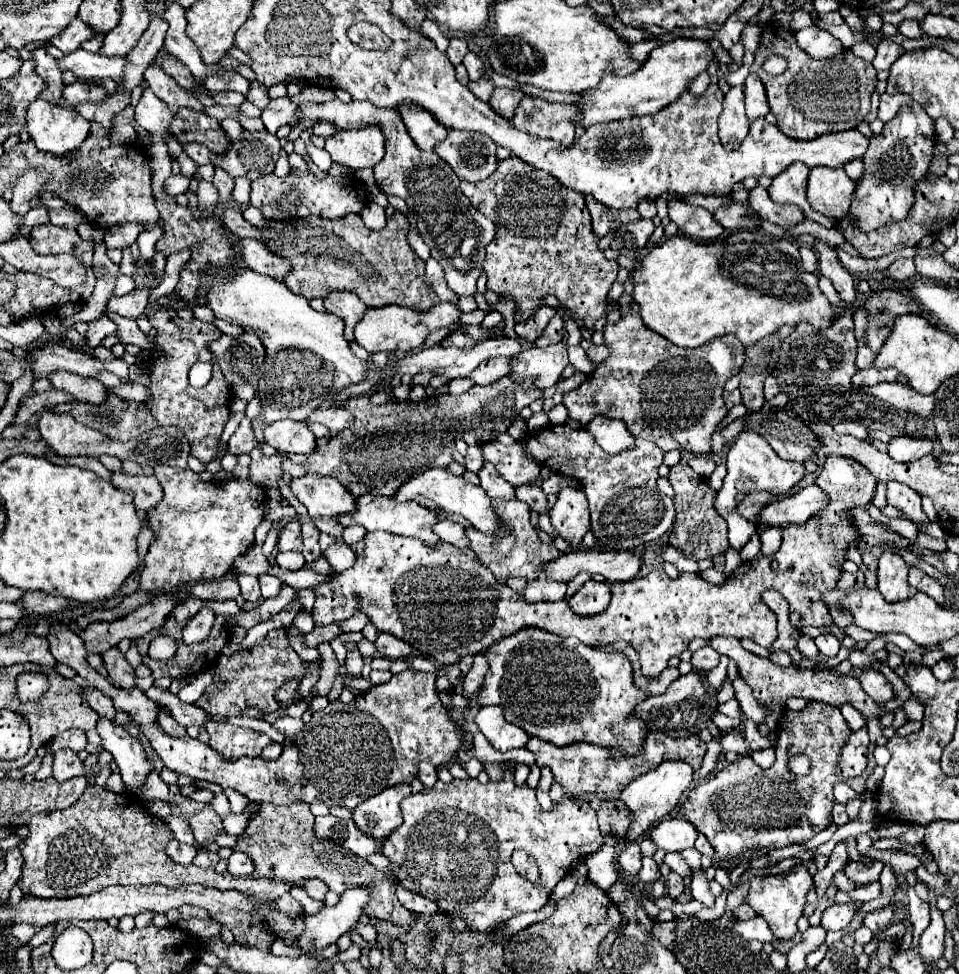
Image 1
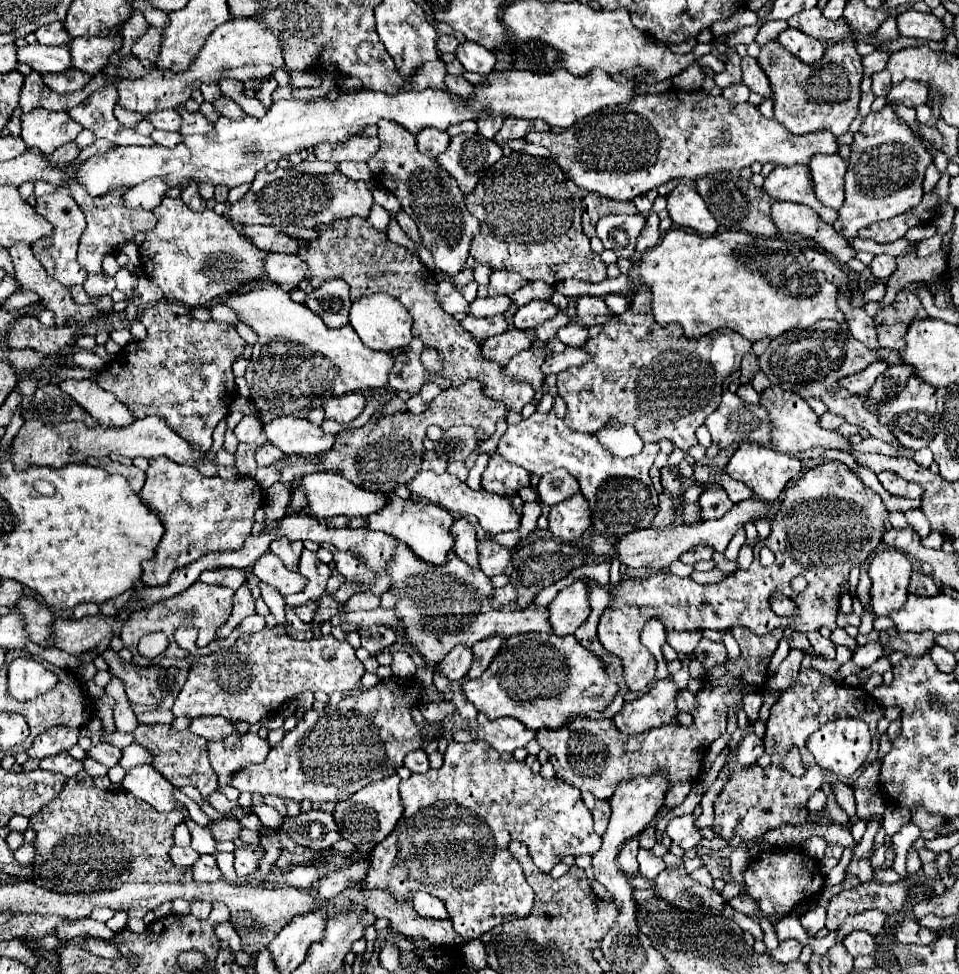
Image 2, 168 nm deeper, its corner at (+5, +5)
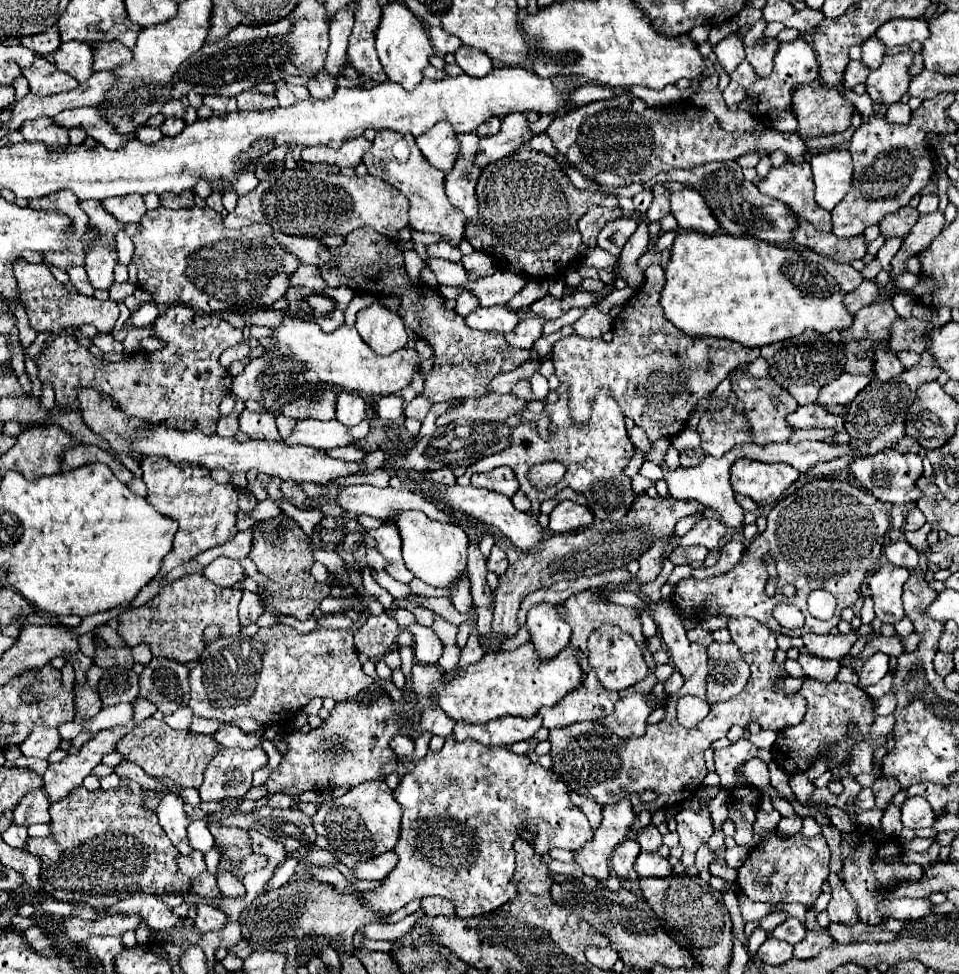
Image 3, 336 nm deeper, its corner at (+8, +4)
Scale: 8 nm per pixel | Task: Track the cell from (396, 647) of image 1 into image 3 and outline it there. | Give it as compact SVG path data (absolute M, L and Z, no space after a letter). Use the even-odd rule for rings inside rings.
M386 613L378 617L370 615L366 625L362 625L354 633L354 645L366 657L376 659L386 655L394 647L398 635L400 635L400 627L392 617L388 617Z

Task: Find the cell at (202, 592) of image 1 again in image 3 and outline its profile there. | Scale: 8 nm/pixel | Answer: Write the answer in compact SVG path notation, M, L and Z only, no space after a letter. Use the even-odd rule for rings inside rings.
M218 557L216 561L212 561L206 569L204 569L204 575L220 585L220 587L234 587L238 581L244 579L244 571L242 567L234 561L234 559L228 559L228 557Z

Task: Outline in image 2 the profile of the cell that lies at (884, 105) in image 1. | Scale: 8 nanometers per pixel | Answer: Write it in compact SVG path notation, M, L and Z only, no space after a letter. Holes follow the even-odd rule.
M903 80L887 92L887 104L903 104L909 108L917 108L927 102L927 88L913 80Z

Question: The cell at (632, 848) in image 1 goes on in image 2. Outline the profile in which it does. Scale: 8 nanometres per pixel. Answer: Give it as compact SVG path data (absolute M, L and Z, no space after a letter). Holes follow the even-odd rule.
M633 838L633 840L627 840L617 856L617 862L619 862L619 868L627 874L627 876L635 876L637 874L637 850L639 850L639 842Z

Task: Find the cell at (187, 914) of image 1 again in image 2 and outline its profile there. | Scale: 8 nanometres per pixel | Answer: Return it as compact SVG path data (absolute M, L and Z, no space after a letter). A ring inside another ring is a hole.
M191 902L191 914L193 914L195 918L207 920L209 912L211 912L211 904L207 904L207 902Z

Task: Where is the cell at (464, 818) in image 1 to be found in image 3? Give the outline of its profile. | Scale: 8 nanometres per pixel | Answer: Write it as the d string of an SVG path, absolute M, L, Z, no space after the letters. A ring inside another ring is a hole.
M448 739L440 751L428 751L424 759L412 763L410 771L400 777L394 799L402 809L402 833L394 847L398 865L378 889L364 895L368 907L382 915L390 915L412 899L428 895L452 899L456 915L462 919L494 911L518 893L512 879L516 857L512 845L518 839L516 829L528 827L534 833L531 847L541 857L552 847L578 851L594 835L586 815L570 801L566 783L560 781L554 771L532 763L528 755L516 755L508 747L486 747L474 739Z

